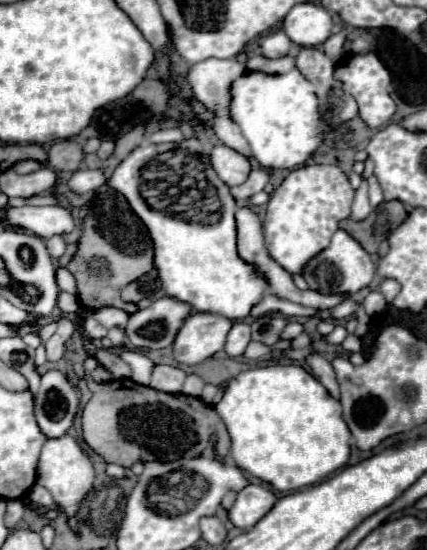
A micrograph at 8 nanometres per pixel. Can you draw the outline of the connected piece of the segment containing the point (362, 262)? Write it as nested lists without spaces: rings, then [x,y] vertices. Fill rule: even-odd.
[[[338,230],[332,236],[332,242],[326,250],[314,256],[302,274],[310,286],[310,290],[318,290],[322,294],[356,294],[366,288],[374,278],[374,262],[370,254],[344,230]]]

